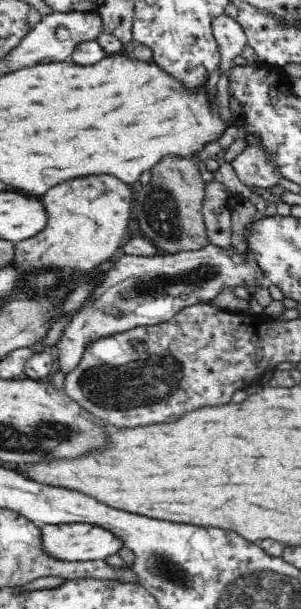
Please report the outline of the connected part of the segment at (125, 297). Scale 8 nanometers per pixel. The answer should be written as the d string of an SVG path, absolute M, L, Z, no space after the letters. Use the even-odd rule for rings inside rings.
M207 244L201 251L187 251L175 255L162 253L153 257L143 257L128 255L121 252L121 259L117 259L115 267L105 273L103 283L95 293L91 295L93 299L83 307L81 313L77 313L71 323L65 327L65 333L61 341L57 343L57 355L59 362L59 371L63 372L65 377L71 370L74 370L81 361L83 352L87 345L92 341L98 340L115 333L123 333L127 329L133 329L137 325L153 325L153 323L163 323L169 321L179 310L190 305L211 302L225 287L245 286L250 293L255 292L255 287L260 283L268 284L263 270L259 268L255 257L250 251L247 251L248 259L241 258L235 251L222 251L217 246Z

